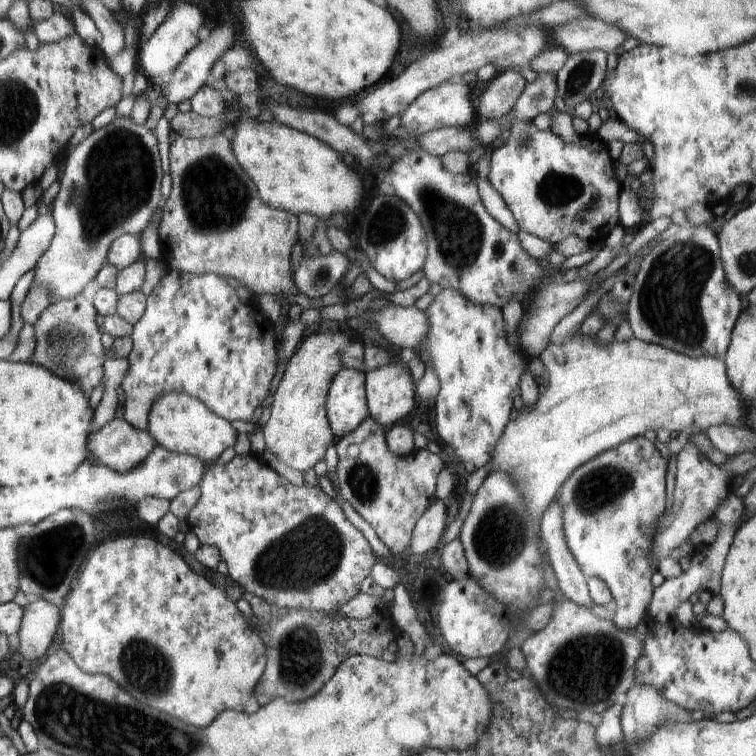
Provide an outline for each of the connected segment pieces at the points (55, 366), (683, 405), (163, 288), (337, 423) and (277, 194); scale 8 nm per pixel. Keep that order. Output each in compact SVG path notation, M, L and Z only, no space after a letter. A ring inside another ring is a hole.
M80 294L78 297L50 304L39 321L33 324L34 354L30 356L30 362L43 366L52 371L52 374L60 375L60 378L79 383L84 387L88 398L102 382L103 366L107 360L104 352L107 340L96 324L97 315L92 300Z
M578 331L562 346L548 343L538 356L546 372L544 392L540 394L536 406L515 412L500 442L496 442L492 450L490 473L502 470L512 478L524 498L524 504L530 506L528 514L534 520L541 520L544 510L554 502L556 492L580 465L630 438L646 434L648 430L663 428L669 433L680 433L692 427L703 432L714 425L748 427L744 402L728 380L725 360L691 357L657 344L640 342L636 337L628 342L613 340L604 346L596 344L595 340Z
M171 268L166 276L158 282L158 285L152 294L146 297L146 310L142 318L132 325L132 350L128 354L128 372L120 384L121 404L124 409L124 419L136 430L144 430L148 426L148 416L152 404L156 398L160 398L166 392L180 392L189 394L190 397L196 397L201 400L214 414L225 418L226 420L244 420L250 422L253 418L255 409L262 404L262 401L268 396L270 382L272 382L277 367L278 352L276 352L276 332L272 321L266 319L260 310L259 303L255 297L252 297L246 304L238 299L236 291L230 287L228 282L221 276L212 273L194 275Z
M343 368L330 382L326 418L337 438L354 432L369 417L365 373Z
M245 116L233 126L232 154L257 186L264 204L297 216L312 214L318 218L328 218L334 212L346 214L358 206L363 172L346 165L329 144L276 121L259 122Z

